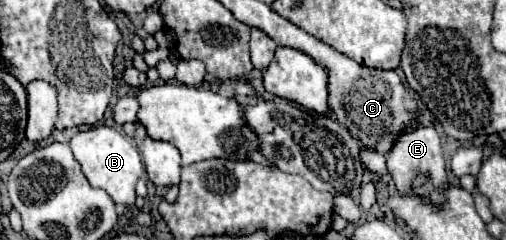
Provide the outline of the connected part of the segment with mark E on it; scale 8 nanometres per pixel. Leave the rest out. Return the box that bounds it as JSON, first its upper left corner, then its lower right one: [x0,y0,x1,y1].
[386,121,446,193]

